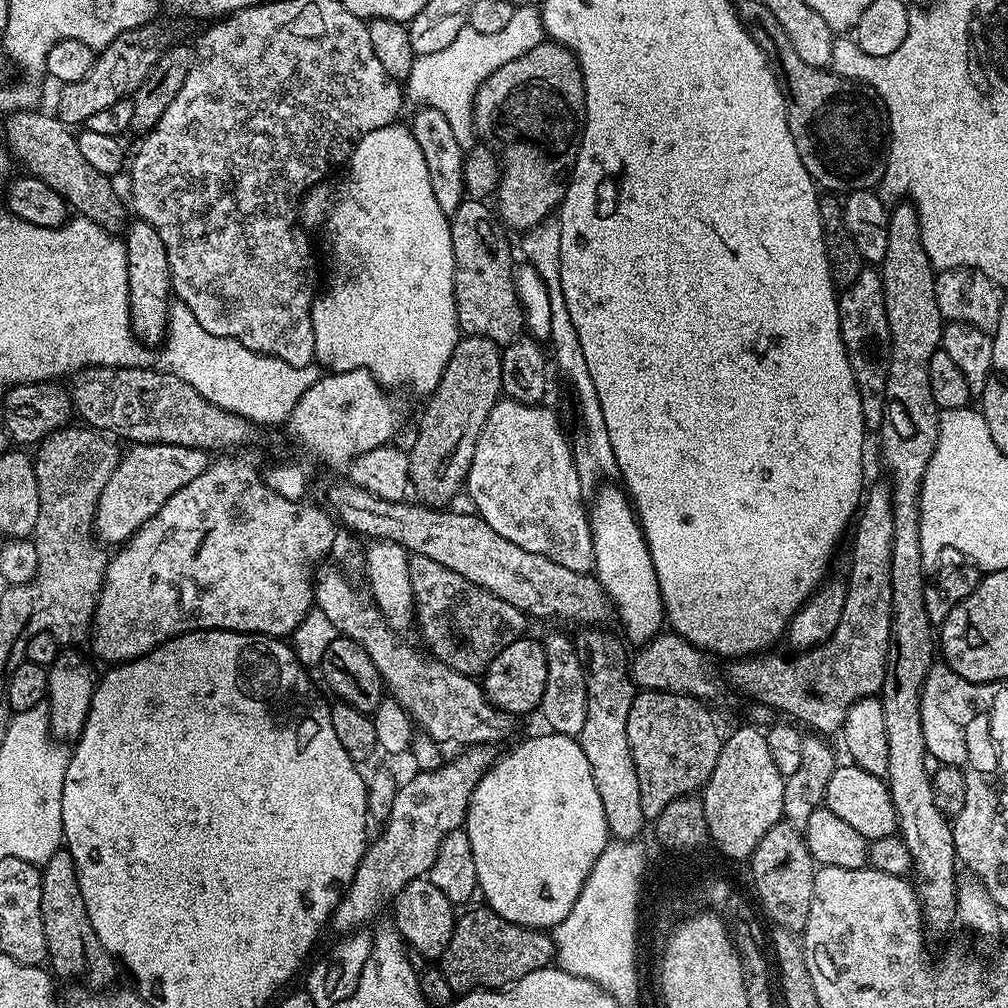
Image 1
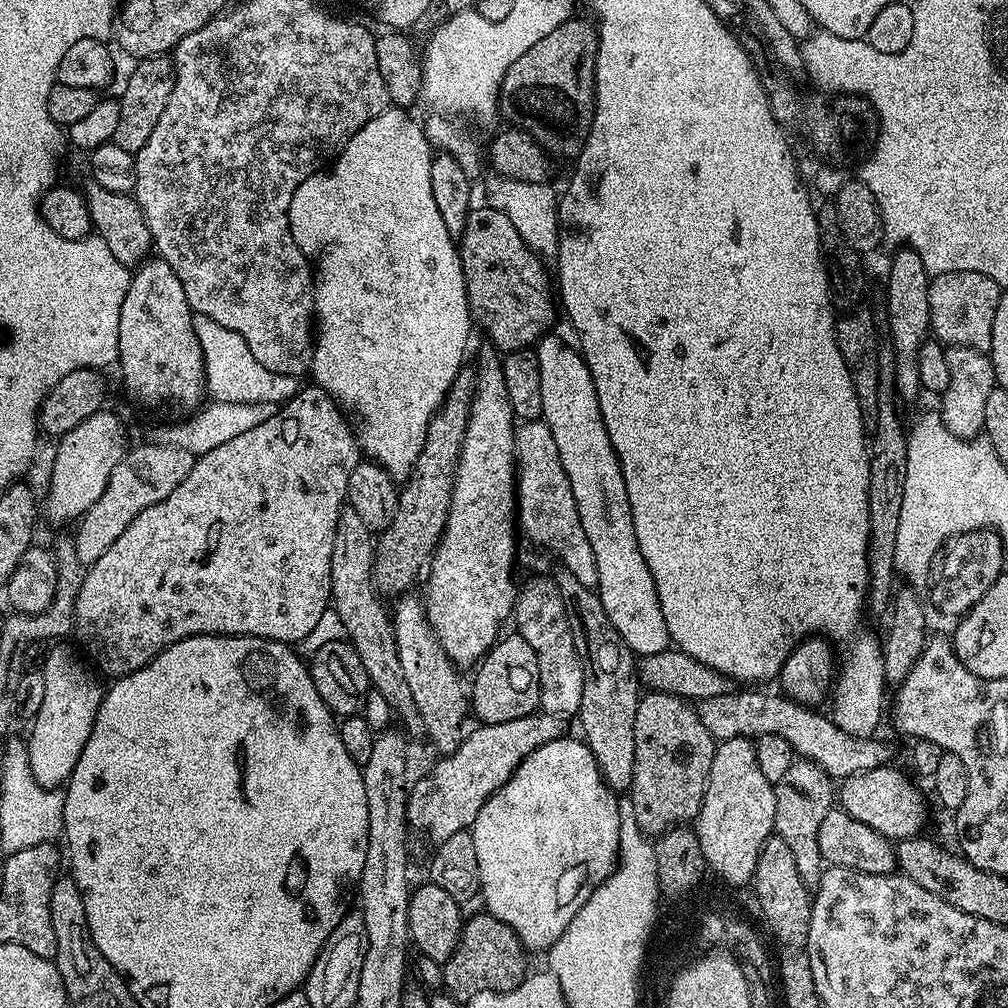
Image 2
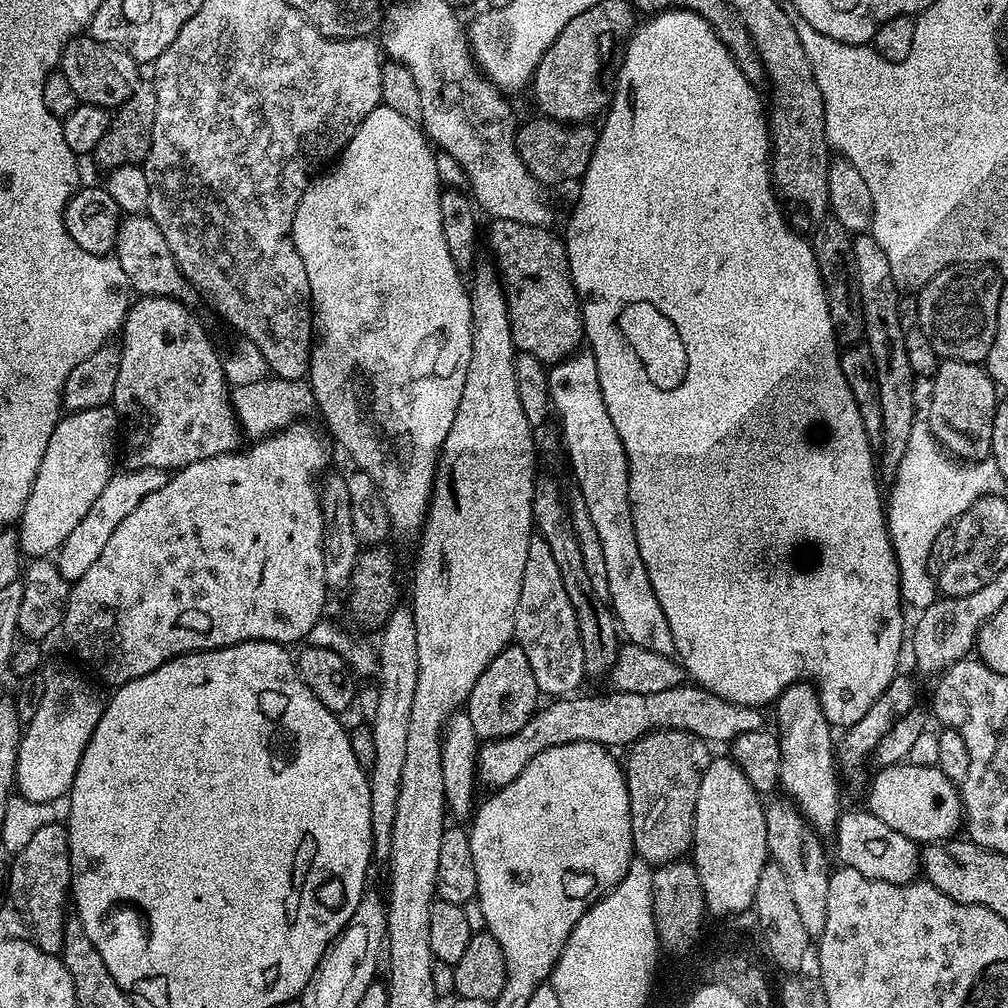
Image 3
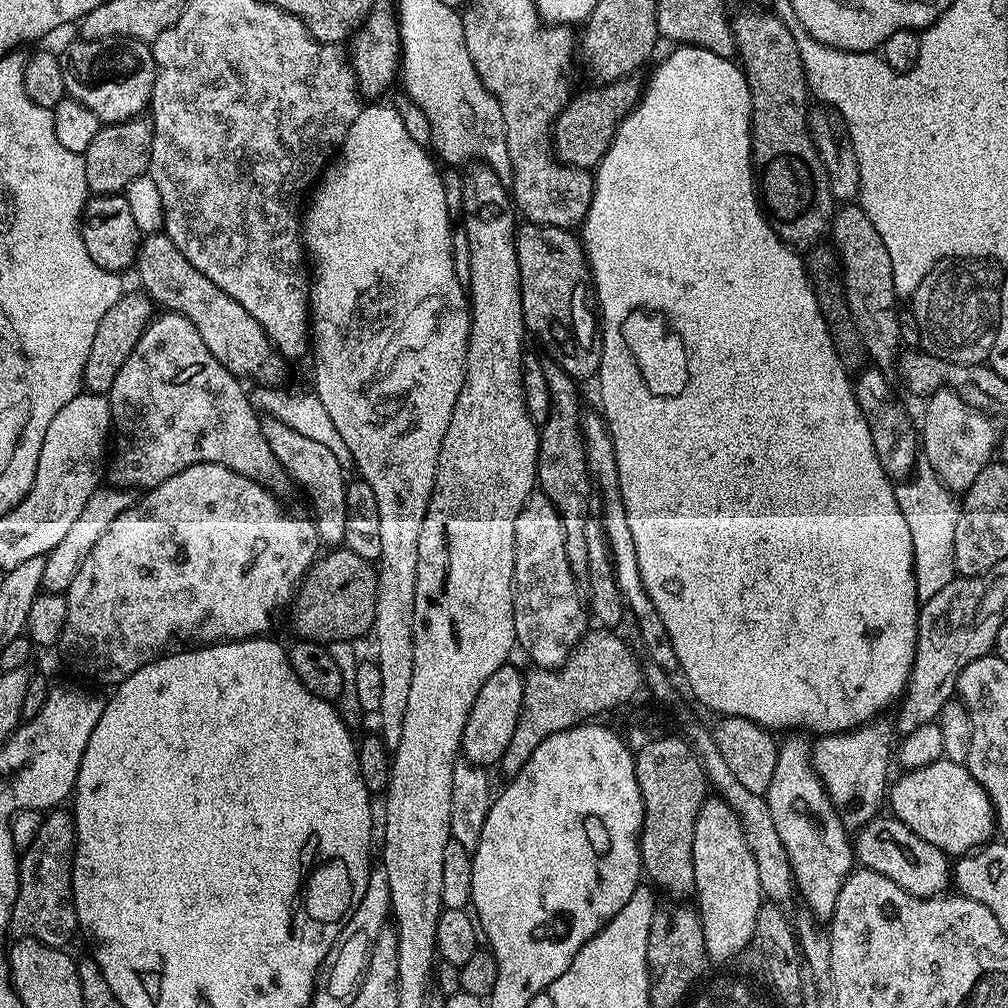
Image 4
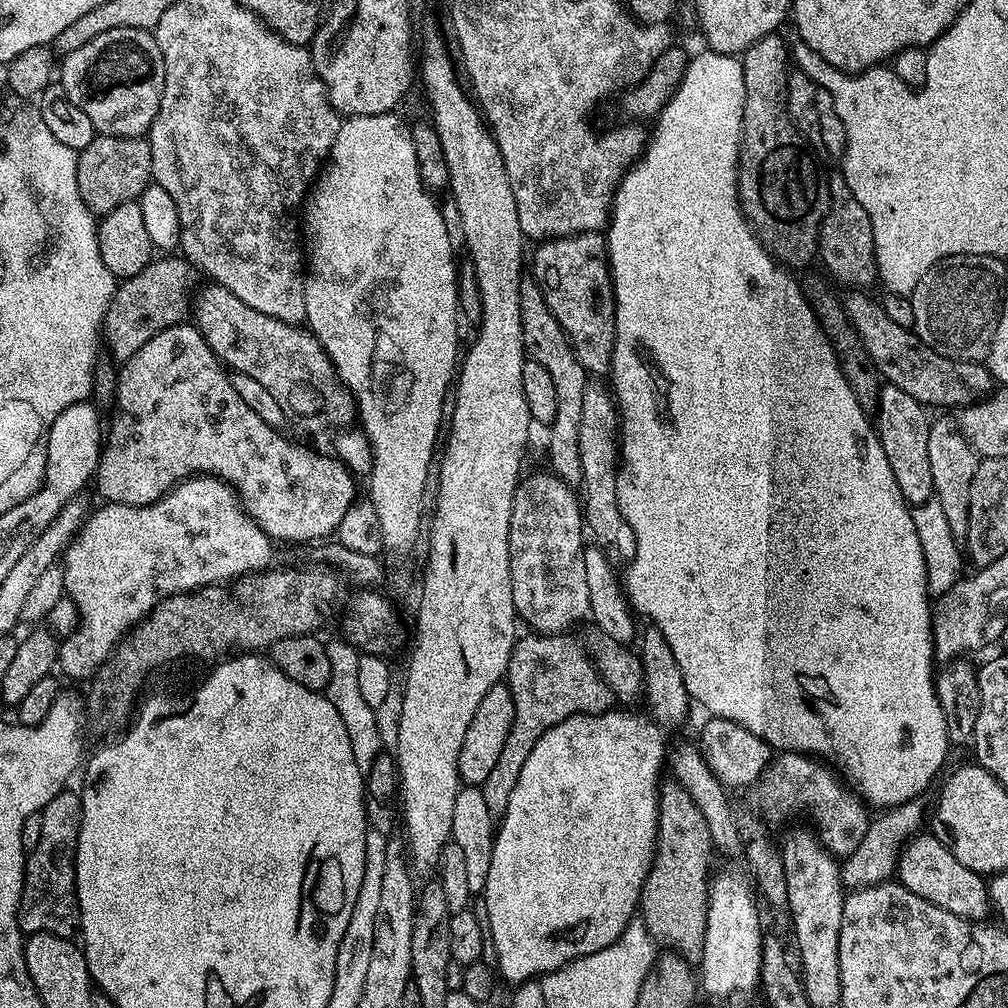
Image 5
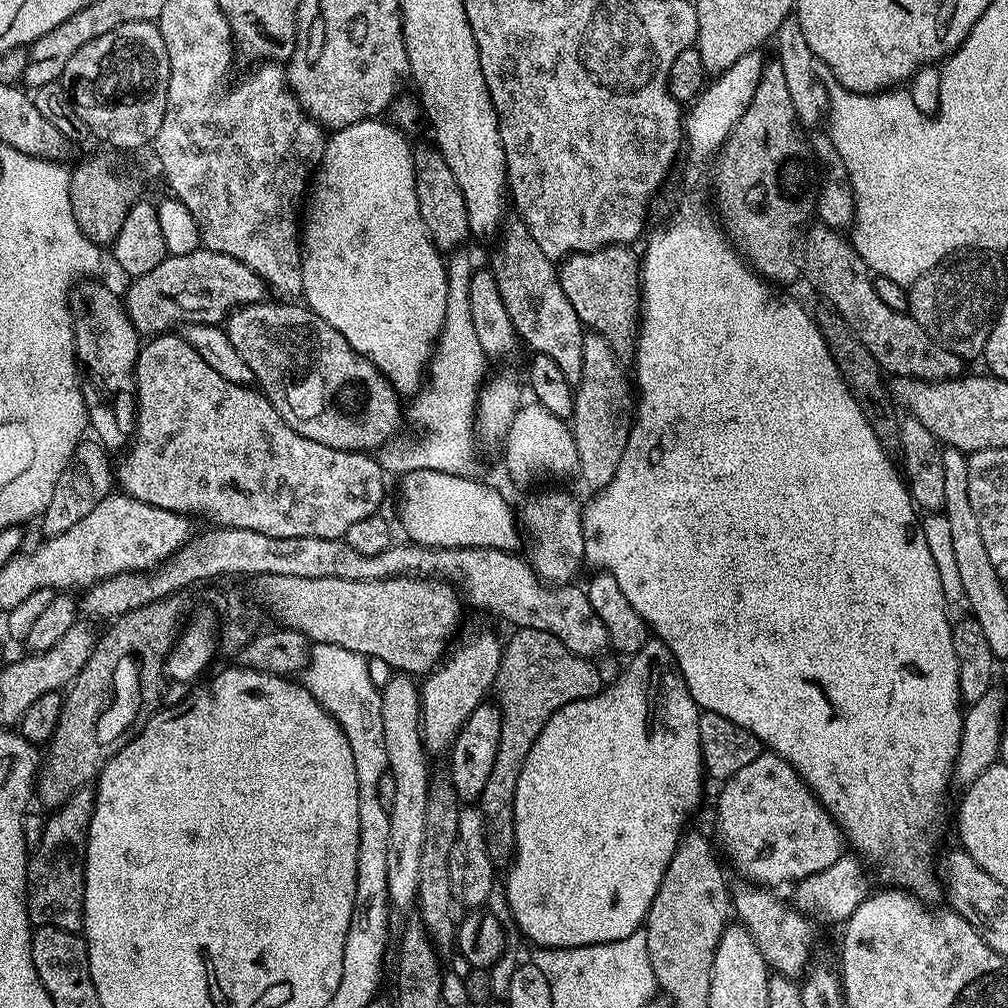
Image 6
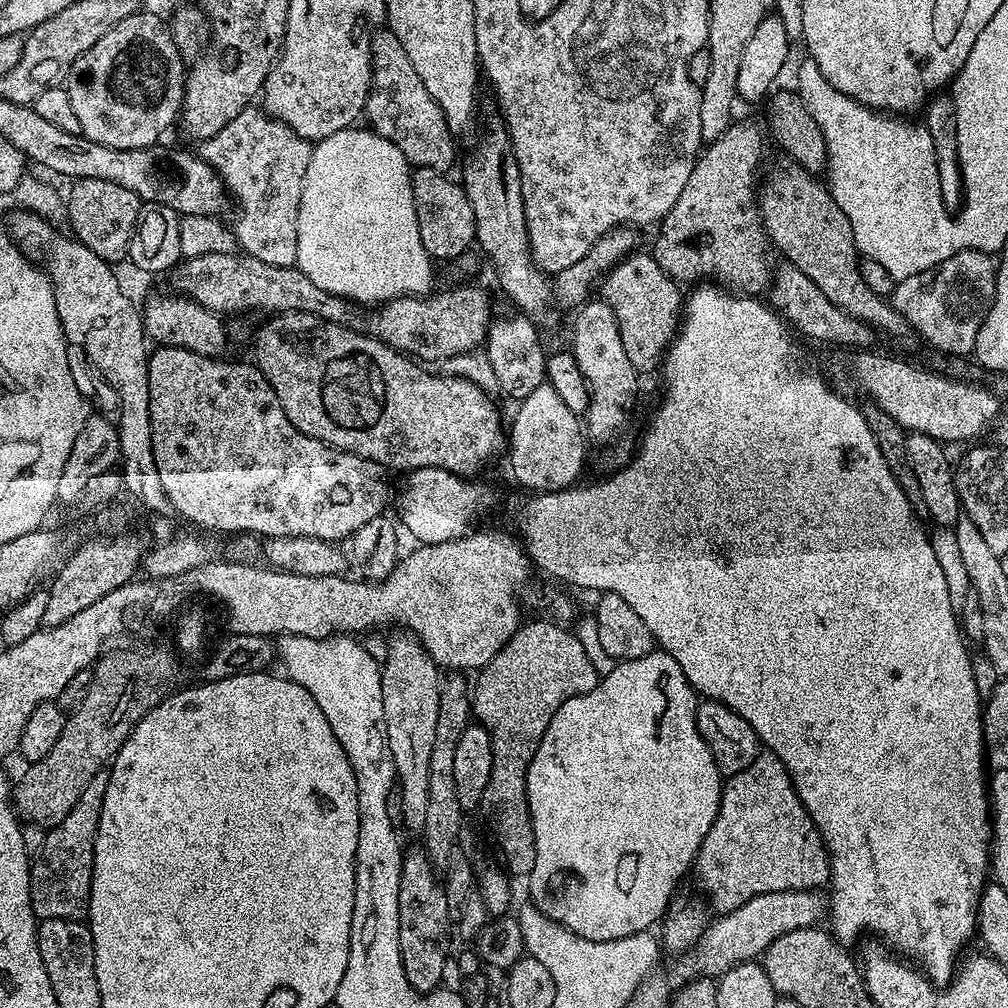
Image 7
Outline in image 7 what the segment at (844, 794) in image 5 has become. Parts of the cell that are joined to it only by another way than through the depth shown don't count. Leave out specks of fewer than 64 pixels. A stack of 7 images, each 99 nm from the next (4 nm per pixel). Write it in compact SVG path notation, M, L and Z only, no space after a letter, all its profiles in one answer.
M761 751L754 763L738 774L727 777L720 790L718 814L705 834L694 861L694 876L709 892L707 903L717 913L732 912L742 902L767 892L806 892L829 883L832 867L828 861L828 848L820 837L820 829L802 806L792 779L783 762L772 752Z

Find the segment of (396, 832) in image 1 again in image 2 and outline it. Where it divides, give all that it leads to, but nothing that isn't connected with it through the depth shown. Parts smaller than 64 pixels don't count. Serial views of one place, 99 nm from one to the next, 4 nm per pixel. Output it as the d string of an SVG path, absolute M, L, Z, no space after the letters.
M537 710L514 721L502 722L498 725L481 723L476 729L469 731L454 753L441 755L436 765L411 785L408 793L407 827L414 833L421 832L432 839L433 845L441 844L446 838L459 832L467 832L478 818L478 810L482 810L485 802L491 798L505 782L512 777L514 770L538 746L546 746L546 742L554 742L565 735L565 721L553 713Z

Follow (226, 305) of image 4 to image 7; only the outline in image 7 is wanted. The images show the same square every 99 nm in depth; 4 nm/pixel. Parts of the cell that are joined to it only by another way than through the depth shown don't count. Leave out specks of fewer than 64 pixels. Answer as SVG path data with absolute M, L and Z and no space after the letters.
M281 312L265 320L268 321L256 332L254 363L262 370L266 382L270 382L274 394L278 394L278 402L282 402L282 410L286 410L286 418L290 418L290 422L302 434L310 438L318 438L323 444L337 448L339 452L349 452L355 456L373 460L374 463L382 465L385 470L397 468L400 474L413 472L416 468L441 468L452 472L455 476L472 478L475 477L475 472L482 471L500 451L502 453L505 451L506 428L505 425L504 428L500 425L500 412L492 405L492 400L488 397L491 395L474 382L451 374L431 376L430 373L420 369L423 367L415 359L401 354L397 349L377 340L375 336L365 336L363 332L356 332L352 328L345 328L343 324L323 320L309 312Z

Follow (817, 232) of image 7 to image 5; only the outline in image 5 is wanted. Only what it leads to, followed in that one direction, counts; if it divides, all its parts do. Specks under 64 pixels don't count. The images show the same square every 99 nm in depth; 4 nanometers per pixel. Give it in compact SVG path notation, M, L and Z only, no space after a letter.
M860 290L849 292L849 296L846 296L848 317L853 326L855 326L856 333L862 338L863 344L866 346L867 352L874 361L881 377L887 383L896 385L897 388L905 391L906 394L909 394L916 401L932 408L942 405L961 408L991 395L994 388L994 381L992 373L985 363L972 360L954 360L946 358L945 355L938 354L932 347L926 346L913 329L904 328L891 321L886 315L883 303L876 301L875 304L870 297L863 296L865 293Z

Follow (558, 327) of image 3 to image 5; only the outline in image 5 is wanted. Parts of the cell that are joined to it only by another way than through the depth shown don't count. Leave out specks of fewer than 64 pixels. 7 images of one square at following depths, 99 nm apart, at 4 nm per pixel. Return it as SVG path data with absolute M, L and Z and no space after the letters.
M580 232L577 236L557 236L555 240L545 240L537 248L540 249L533 256L531 253L530 256L530 276L542 290L546 306L552 311L554 318L558 318L562 330L567 334L568 341L571 342L572 348L576 352L578 362L582 362L585 370L590 374L607 373L612 366L612 341L616 339L616 300L612 297L612 270L608 267L605 237L600 232Z

